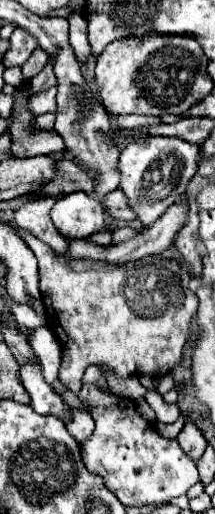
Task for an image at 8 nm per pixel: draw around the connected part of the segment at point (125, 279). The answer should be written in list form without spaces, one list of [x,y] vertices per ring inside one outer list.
[[[18,227],[16,231],[38,259],[48,327],[62,347],[60,381],[70,391],[80,391],[82,375],[90,365],[108,367],[124,379],[140,373],[162,377],[180,363],[198,299],[188,289],[190,275],[178,261],[168,261],[160,255],[124,265],[66,259],[28,231]]]

